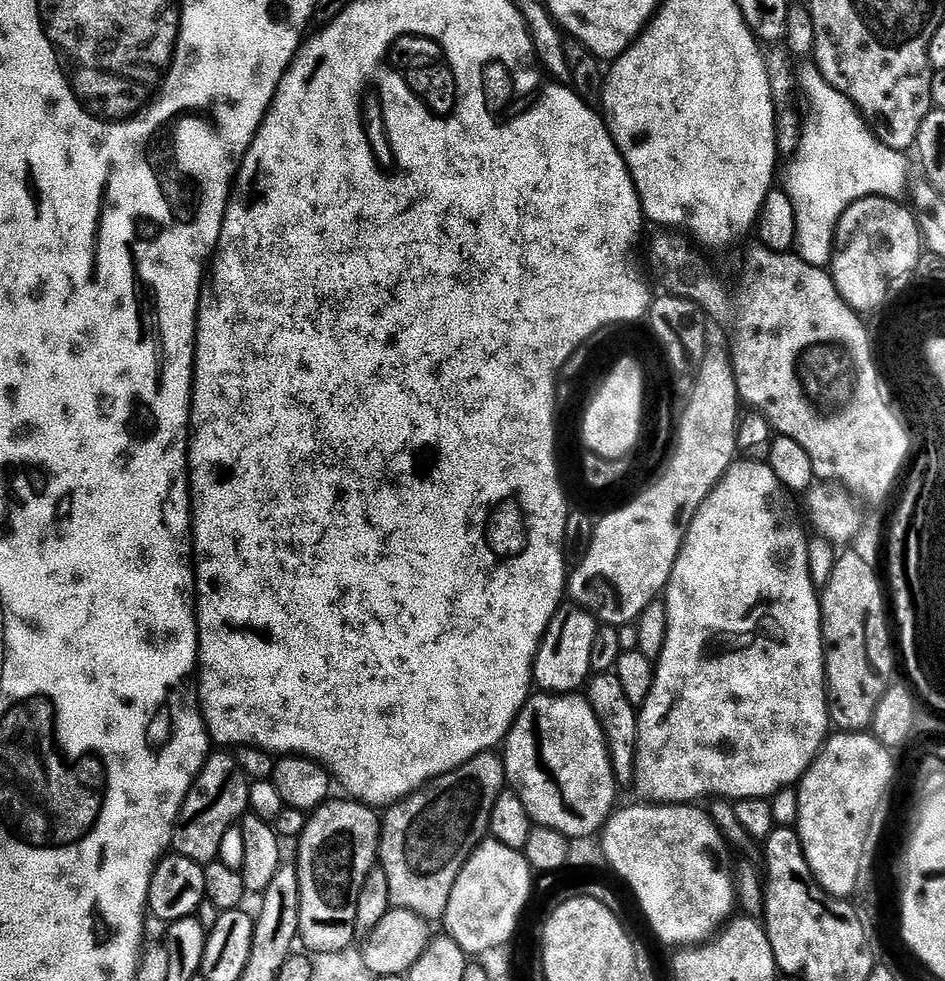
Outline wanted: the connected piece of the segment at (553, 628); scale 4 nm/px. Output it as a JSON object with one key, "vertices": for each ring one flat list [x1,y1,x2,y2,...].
{"vertices":[[561,606,548,623,536,660,532,663,535,687,544,694,576,694,587,685,593,670,590,652,593,649,598,621,582,608]]}

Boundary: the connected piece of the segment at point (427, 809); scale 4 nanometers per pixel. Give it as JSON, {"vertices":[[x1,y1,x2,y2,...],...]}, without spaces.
{"vertices":[[495,751,483,752,453,772,434,777,416,792,403,796,383,813,378,864,389,883,389,902,392,908,412,912,429,922,443,918,446,902,450,902,450,890,454,890,454,882,468,861,468,855,485,839,492,807,505,788,503,759]]}

